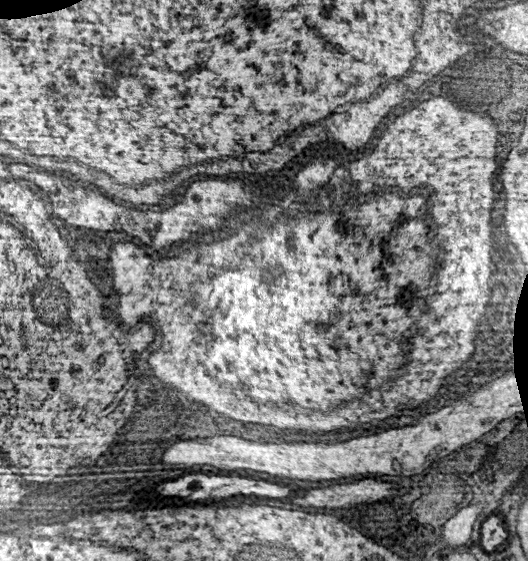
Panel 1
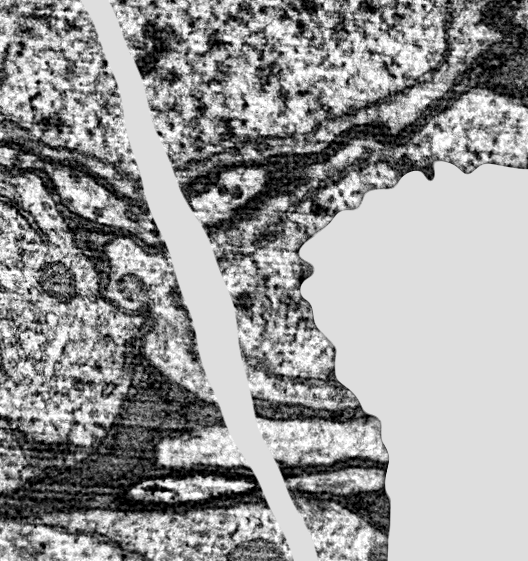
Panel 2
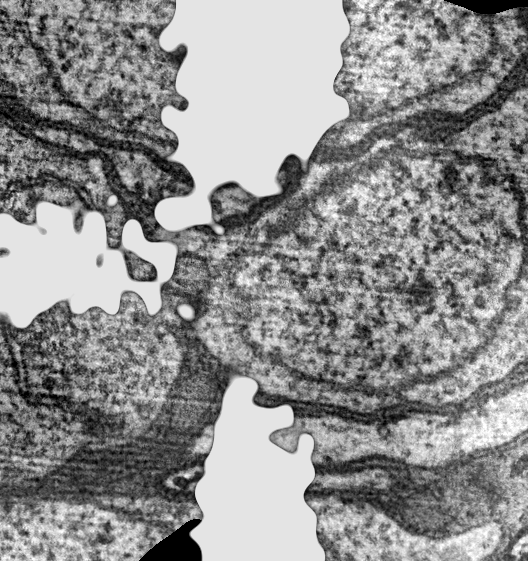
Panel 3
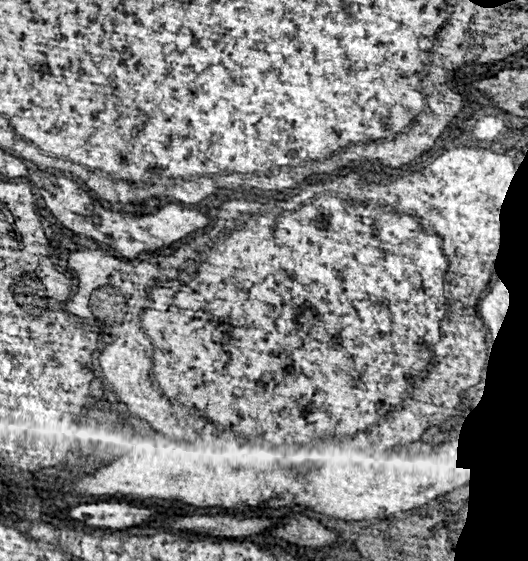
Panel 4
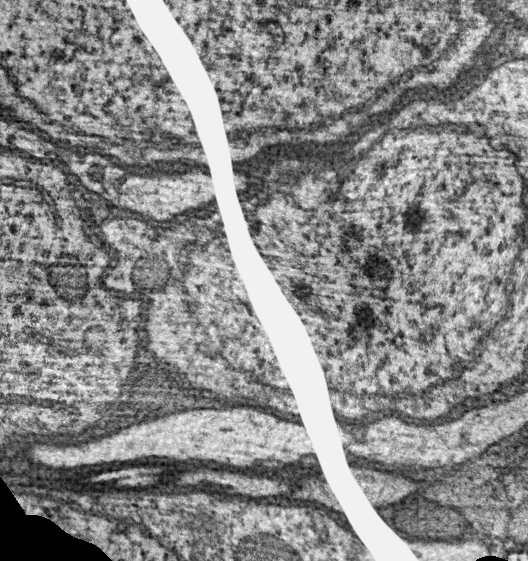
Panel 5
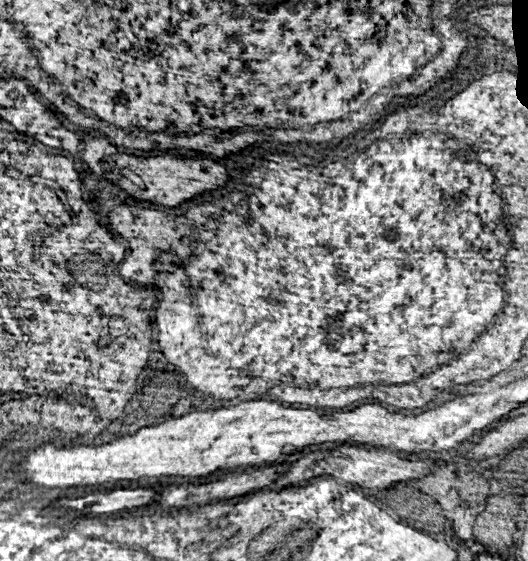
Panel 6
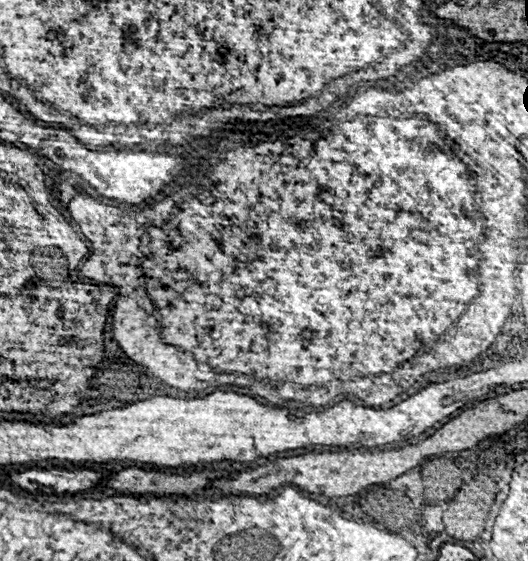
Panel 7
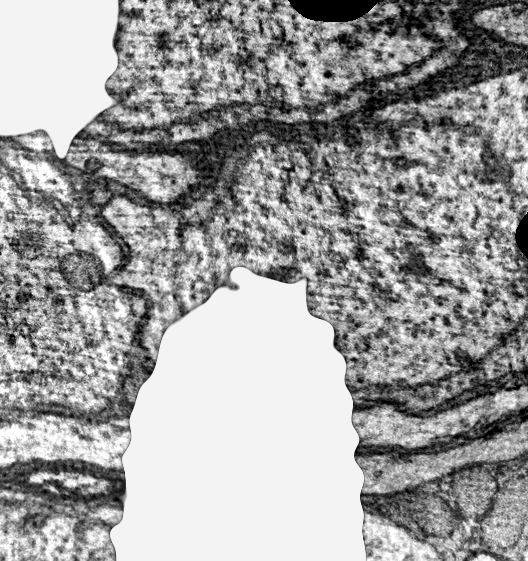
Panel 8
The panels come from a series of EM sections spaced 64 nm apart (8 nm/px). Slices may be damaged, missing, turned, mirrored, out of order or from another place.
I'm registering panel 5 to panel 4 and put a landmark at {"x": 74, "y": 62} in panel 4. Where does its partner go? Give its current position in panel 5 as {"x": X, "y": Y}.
{"x": 90, "y": 45}

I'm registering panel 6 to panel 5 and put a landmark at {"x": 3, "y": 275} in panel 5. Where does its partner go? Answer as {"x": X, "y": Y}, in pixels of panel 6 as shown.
{"x": 23, "y": 268}

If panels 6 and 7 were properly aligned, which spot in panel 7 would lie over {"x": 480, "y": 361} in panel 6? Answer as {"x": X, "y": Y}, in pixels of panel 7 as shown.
{"x": 452, "y": 348}

